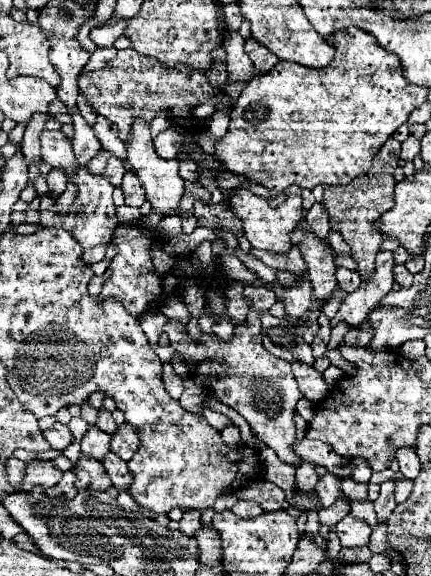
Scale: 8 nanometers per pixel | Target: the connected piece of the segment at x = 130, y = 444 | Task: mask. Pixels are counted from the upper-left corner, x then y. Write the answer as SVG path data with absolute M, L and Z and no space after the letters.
M127 422L117 426L117 432L111 436L111 452L129 462L137 448L139 448L139 432Z

